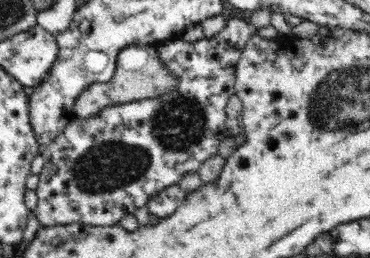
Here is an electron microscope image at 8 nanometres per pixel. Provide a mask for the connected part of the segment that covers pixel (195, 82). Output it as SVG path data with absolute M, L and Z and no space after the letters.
M228 18L225 27L210 38L203 38L195 42L185 42L181 40L165 40L164 42L156 44L159 49L159 58L165 62L168 71L172 71L175 75L178 75L178 86L167 95L159 96L158 98L147 98L138 102L131 102L123 104L122 106L111 106L105 108L98 116L93 116L82 120L75 117L65 126L65 129L53 141L48 144L44 150L49 151L51 157L47 160L39 175L39 181L37 189L34 191L37 195L37 205L33 209L34 214L39 218L39 221L44 225L57 226L59 224L91 224L93 226L109 227L119 225L121 219L128 214L134 214L136 209L145 207L151 200L151 197L158 192L161 192L165 187L169 187L175 183L179 183L183 176L195 173L197 169L203 165L205 160L209 157L217 154L219 151L219 145L227 135L227 126L225 126L225 107L229 97L235 94L235 71L239 59L243 51L245 51L245 45L248 44L251 36L255 34L257 28L253 24L247 23L244 20L238 18Z

